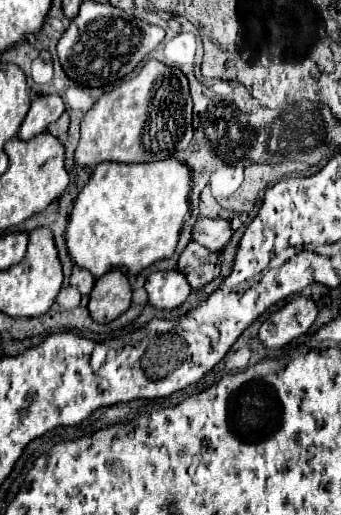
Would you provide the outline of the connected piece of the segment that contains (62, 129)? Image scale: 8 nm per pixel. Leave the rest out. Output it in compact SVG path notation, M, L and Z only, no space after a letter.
M64 112L64 114L62 114L62 118L60 118L58 122L54 122L52 126L48 126L48 132L62 140L62 138L66 136L66 132L68 132L68 124L70 124L70 118L68 118L68 114Z

